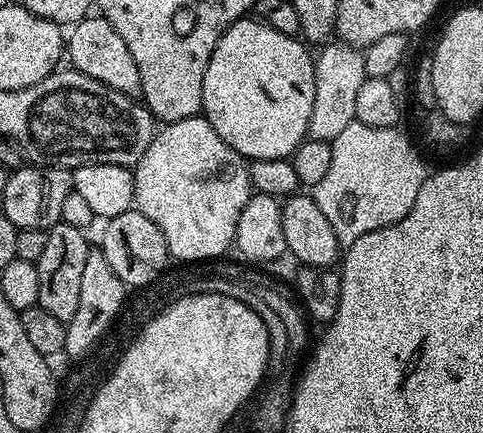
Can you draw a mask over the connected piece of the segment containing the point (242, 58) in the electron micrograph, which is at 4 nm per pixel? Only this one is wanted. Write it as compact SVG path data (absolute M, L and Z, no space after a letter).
M243 19L228 27L228 31L224 31L224 35L216 43L216 47L212 51L212 59L208 63L208 67L204 71L204 91L202 92L202 113L206 121L212 123L212 127L216 131L216 135L220 135L220 139L224 139L224 143L228 143L228 147L232 147L239 155L249 159L256 160L280 160L289 158L293 155L300 144L307 140L310 132L310 120L312 119L312 99L316 99L316 79L314 78L314 57L311 50L297 36L282 34L278 30L274 30L262 19Z

